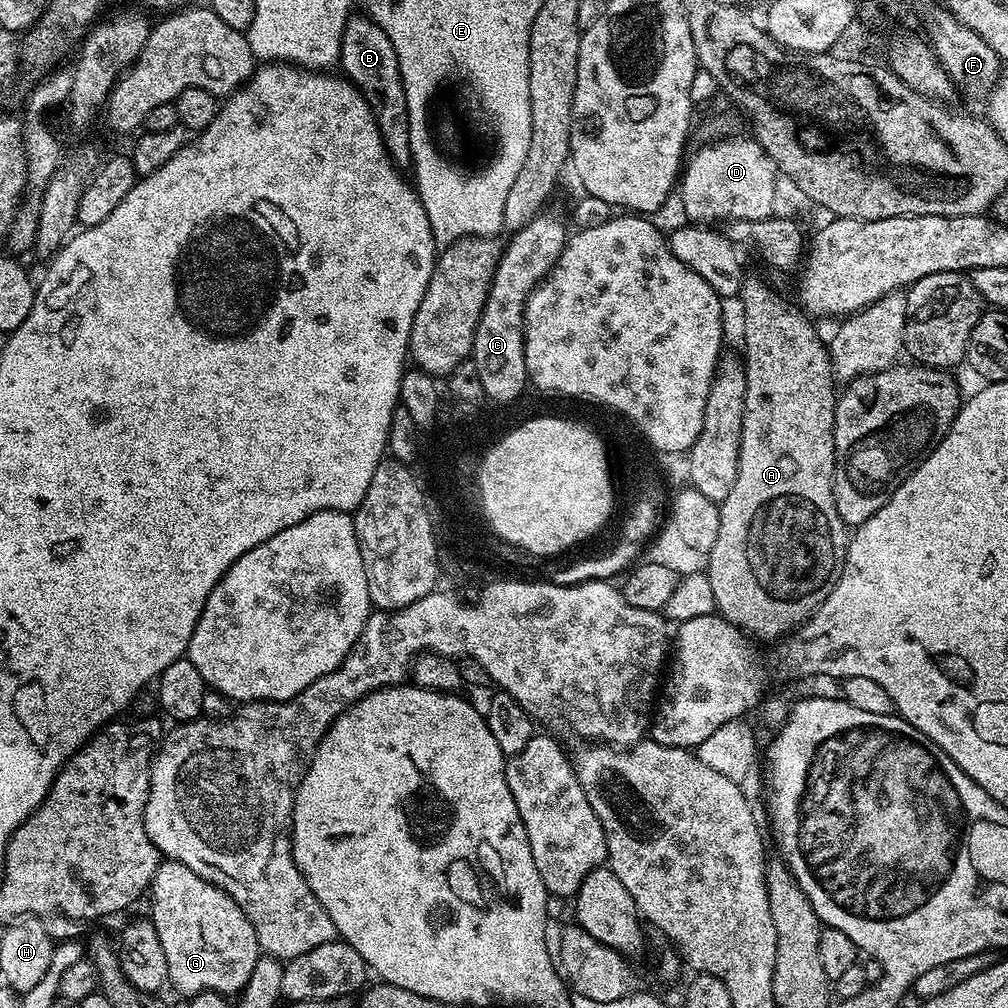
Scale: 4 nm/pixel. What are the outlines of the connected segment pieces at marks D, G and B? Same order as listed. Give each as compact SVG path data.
M720 138L716 144L700 148L687 161L678 180L678 196L684 203L689 221L700 226L715 225L715 220L765 220L772 215L775 182L778 177L775 164L754 138L736 140Z
M169 859L156 867L150 885L151 896L150 919L166 953L168 984L176 987L184 998L199 992L243 992L262 953L258 934L242 906L221 888L206 882L206 878L194 874L190 866Z
M353 14L344 24L338 64L339 67L344 67L343 75L351 80L353 86L366 98L376 119L380 136L384 140L388 157L397 168L407 169L412 162L412 135L406 106L406 90L398 66L398 54L394 50L394 42L386 38L386 30L382 30L382 26L375 24L370 17Z

